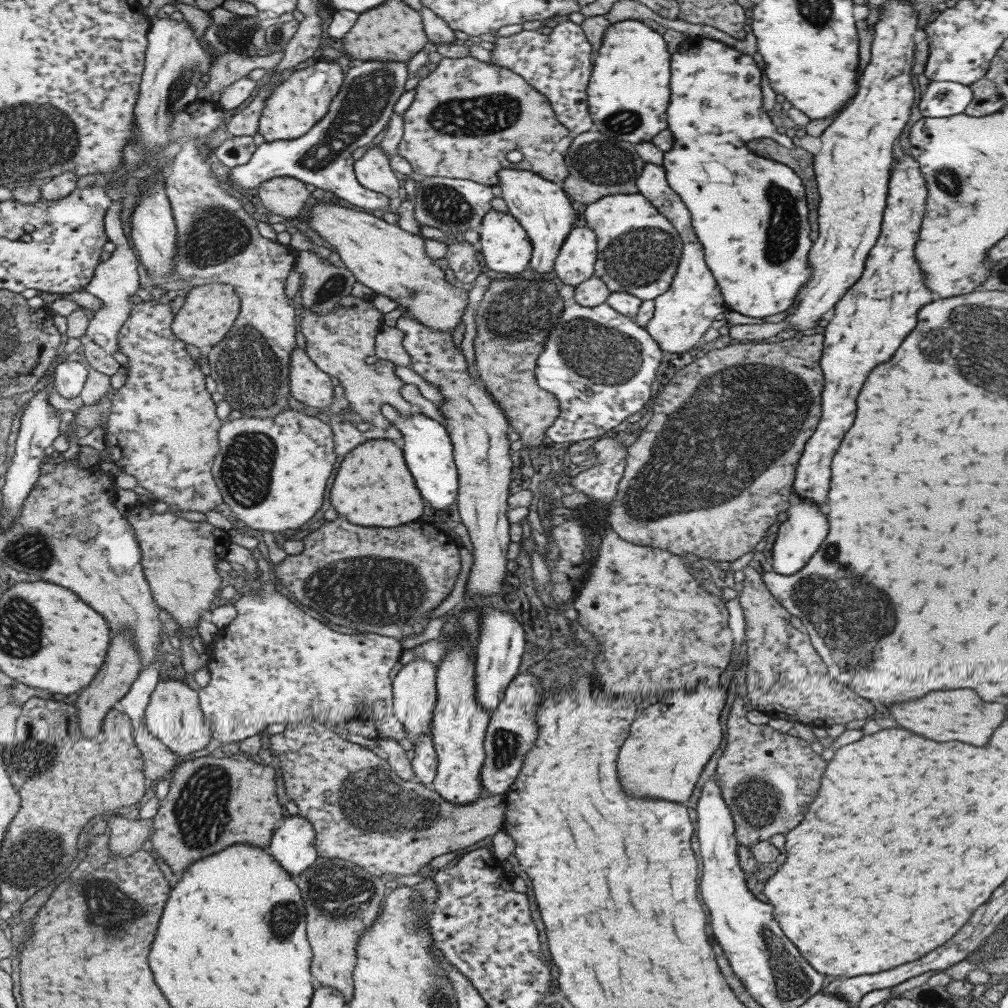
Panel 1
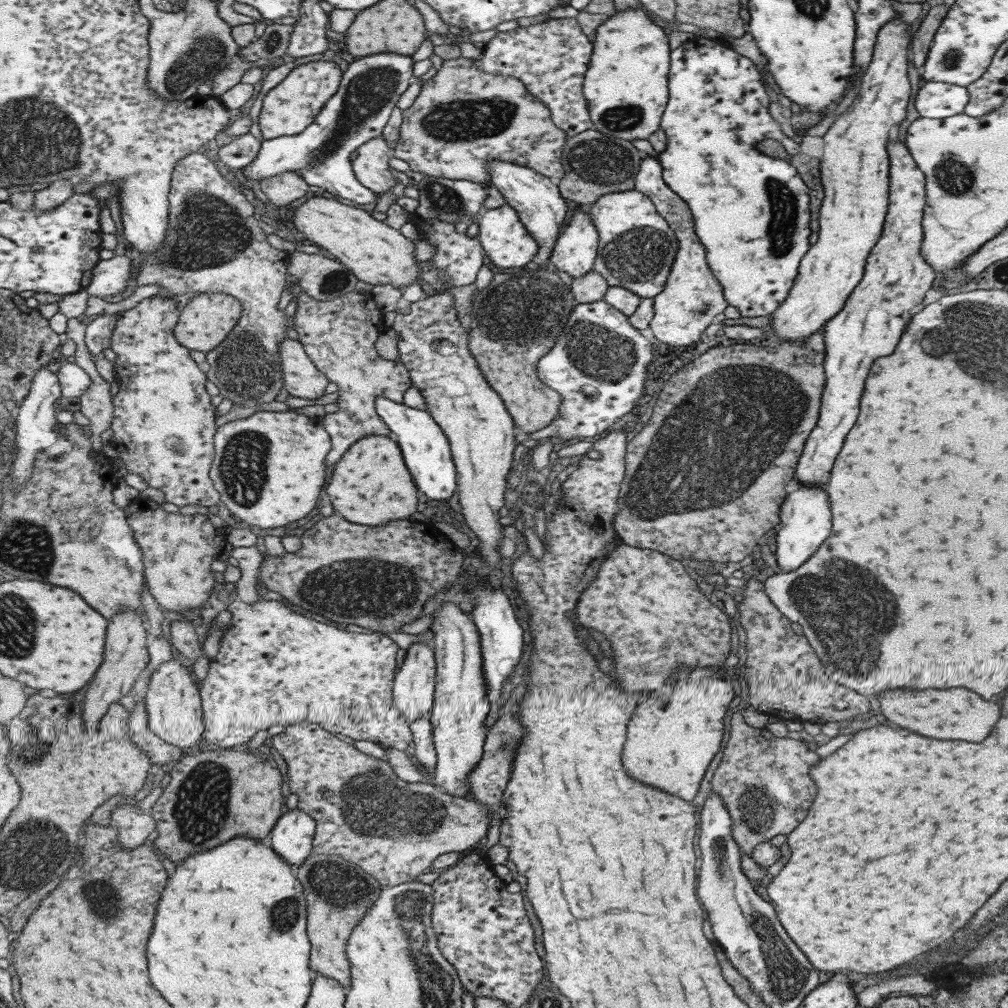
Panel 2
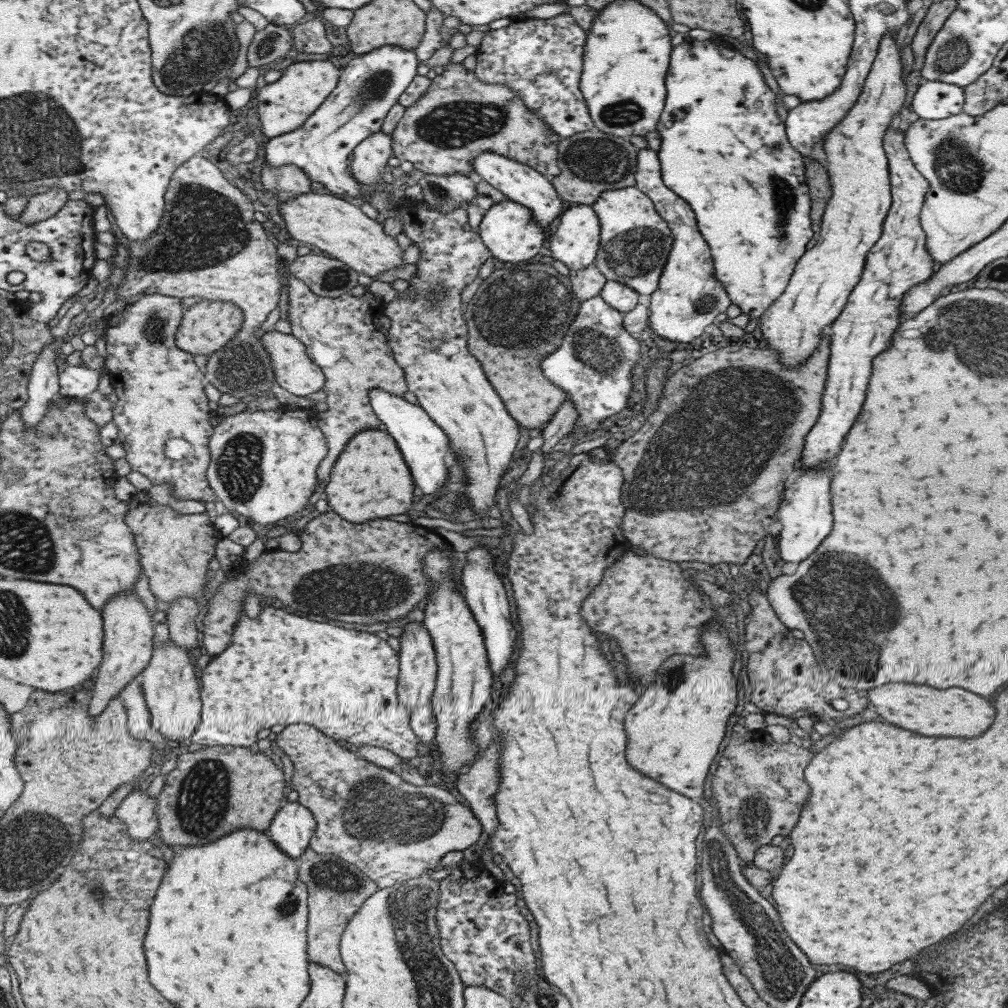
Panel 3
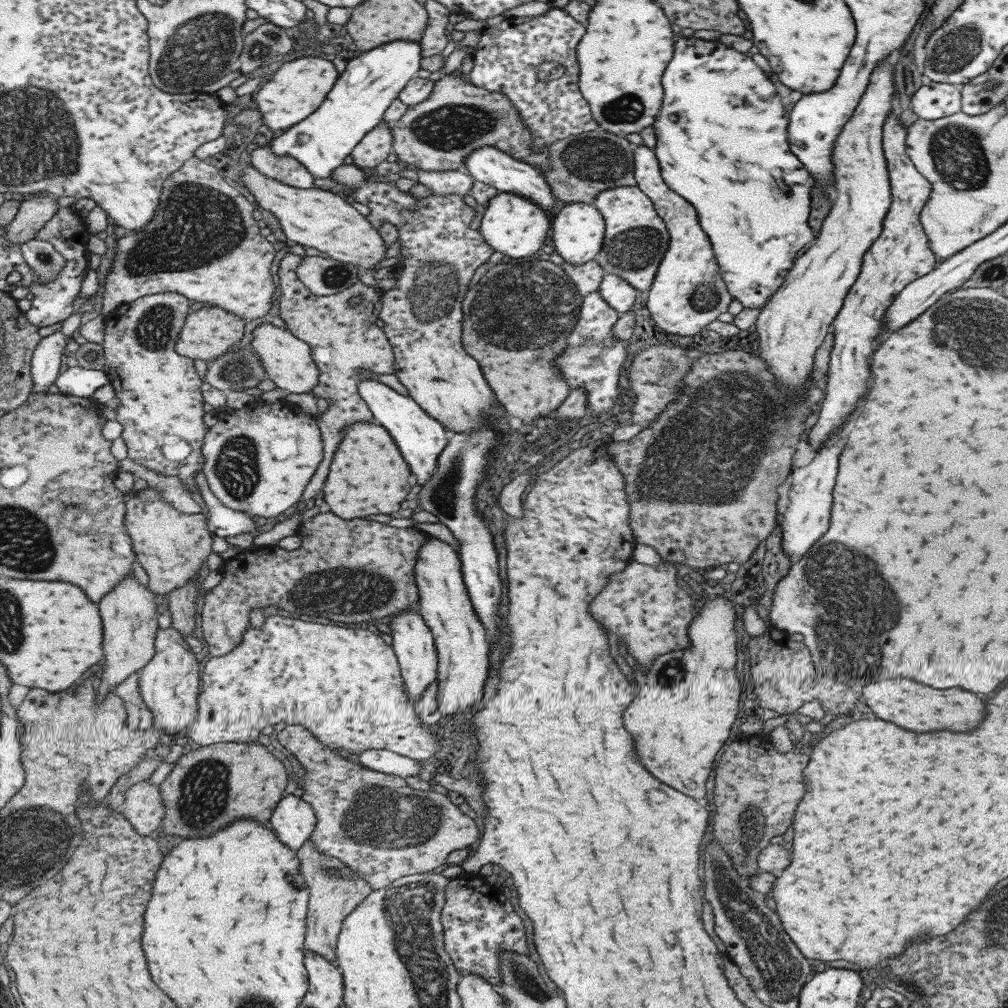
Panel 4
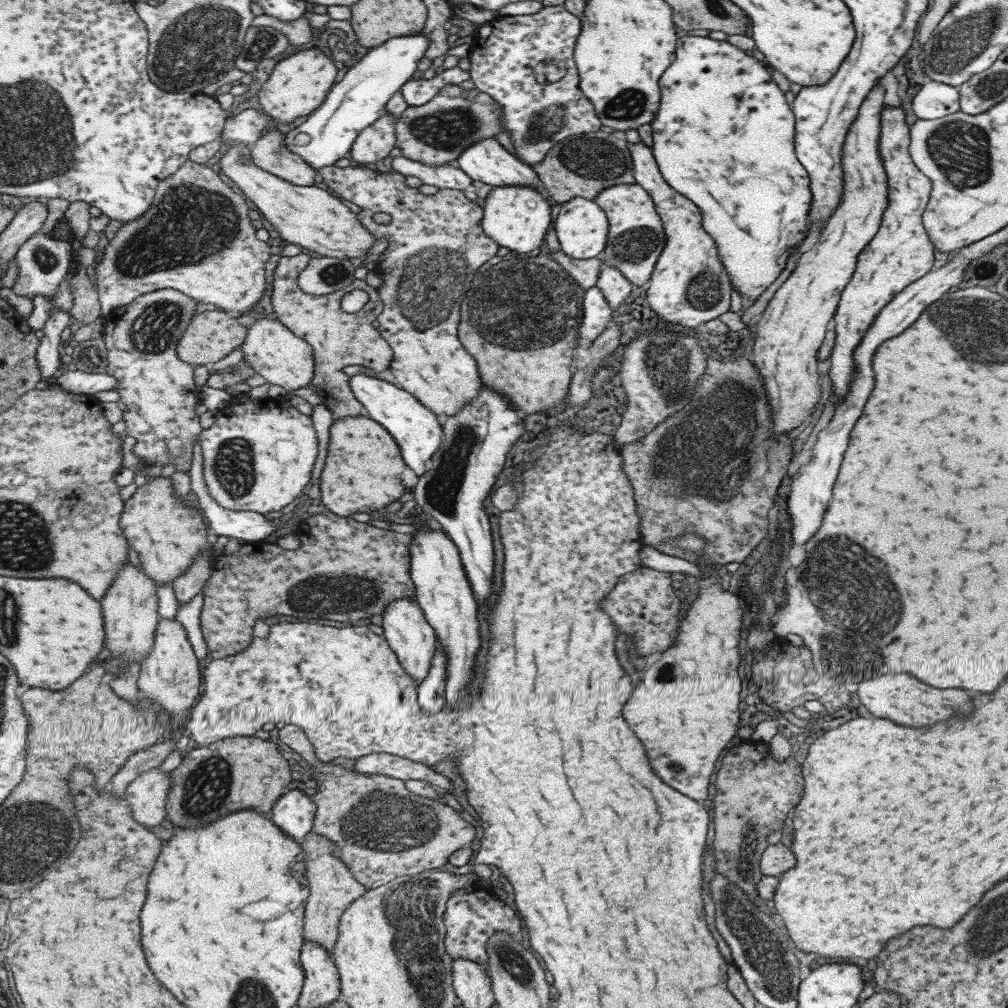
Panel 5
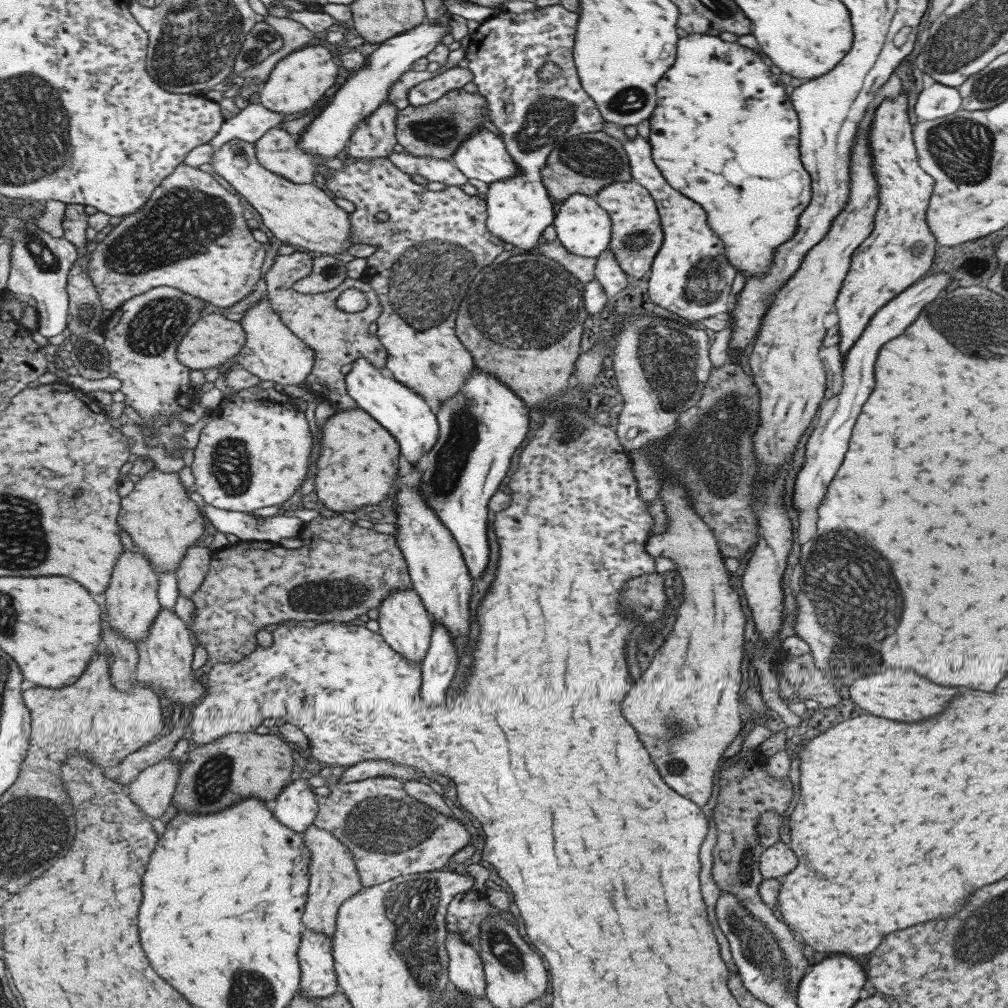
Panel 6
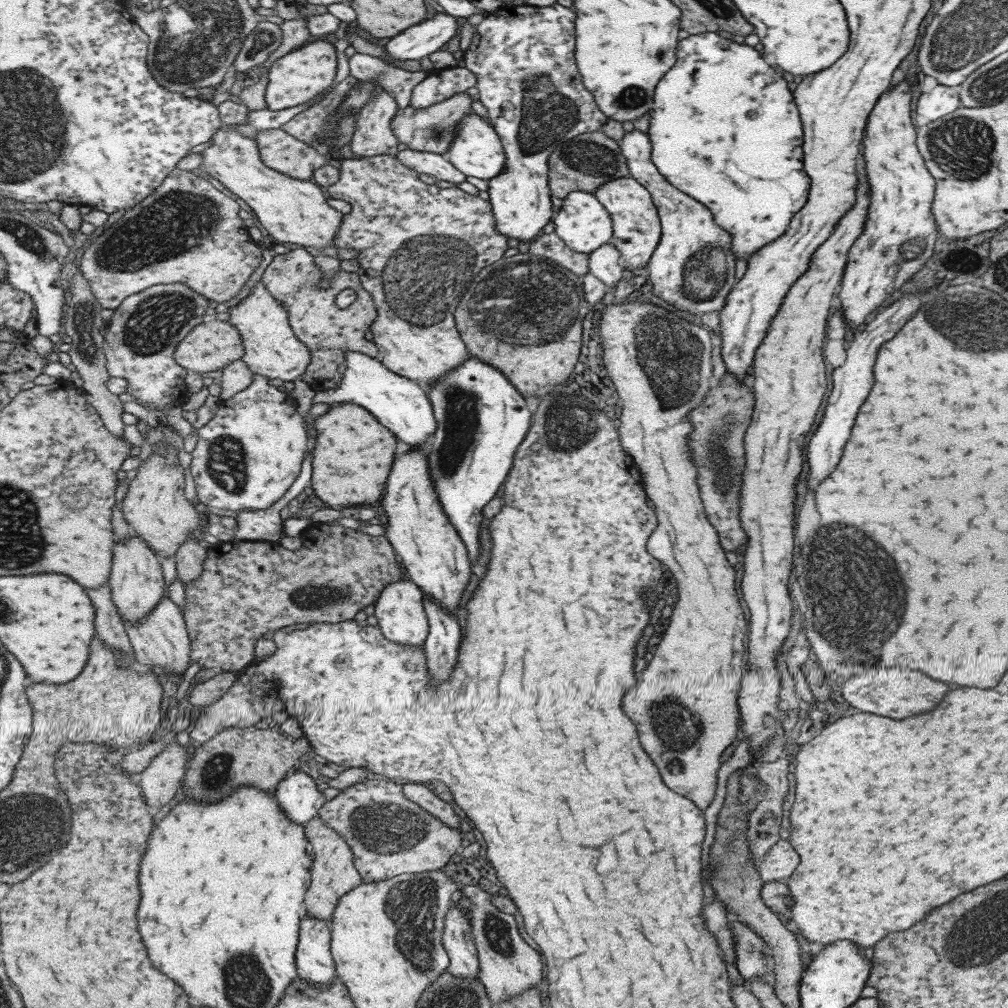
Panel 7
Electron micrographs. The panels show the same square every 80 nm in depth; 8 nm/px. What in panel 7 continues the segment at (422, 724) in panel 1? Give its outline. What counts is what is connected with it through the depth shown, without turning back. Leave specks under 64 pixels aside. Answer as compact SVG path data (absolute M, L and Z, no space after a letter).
M408 578L390 582L378 594L373 605L373 616L380 633L387 641L407 648L421 647L428 633L428 622L421 604L422 592Z

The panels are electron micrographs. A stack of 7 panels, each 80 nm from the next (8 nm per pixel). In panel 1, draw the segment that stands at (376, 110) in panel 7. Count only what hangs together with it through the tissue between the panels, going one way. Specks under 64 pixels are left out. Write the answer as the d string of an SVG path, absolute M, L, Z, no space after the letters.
M379 145L366 146L364 154L353 161L352 170L357 182L367 190L388 196L397 197L399 182L391 167L388 165L388 156Z

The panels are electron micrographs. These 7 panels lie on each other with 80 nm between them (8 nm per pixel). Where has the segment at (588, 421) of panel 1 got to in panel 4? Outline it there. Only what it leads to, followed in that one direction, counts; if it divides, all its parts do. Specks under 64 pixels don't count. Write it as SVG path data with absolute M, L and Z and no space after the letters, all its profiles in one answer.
M598 291L583 296L577 322L567 337L564 351L559 358L555 357L557 364L552 362L552 367L557 368L569 390L577 388L587 394L585 408L589 413L603 414L603 410L613 407L617 396L621 394L618 387L619 370L627 360L625 346L628 342L612 338L612 326L619 315L602 299Z

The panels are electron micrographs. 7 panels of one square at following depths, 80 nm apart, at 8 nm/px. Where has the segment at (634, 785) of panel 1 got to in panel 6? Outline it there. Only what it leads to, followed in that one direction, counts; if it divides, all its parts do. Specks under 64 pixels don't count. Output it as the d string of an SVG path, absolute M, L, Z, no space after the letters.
M669 475L660 478L658 498L667 515L666 529L648 537L644 549L648 555L662 556L674 562L675 569L681 576L683 604L679 604L673 628L661 648L657 648L657 652L653 654L651 664L645 668L639 682L635 682L625 694L621 702L621 714L639 734L639 740L649 752L651 762L659 770L661 780L683 798L689 798L702 807L711 794L713 774L719 766L721 754L733 742L741 728L739 664L743 656L741 646L745 616L741 612L737 593L731 590L728 583L729 572L725 569L716 538L701 518L697 518L686 492L688 490Z

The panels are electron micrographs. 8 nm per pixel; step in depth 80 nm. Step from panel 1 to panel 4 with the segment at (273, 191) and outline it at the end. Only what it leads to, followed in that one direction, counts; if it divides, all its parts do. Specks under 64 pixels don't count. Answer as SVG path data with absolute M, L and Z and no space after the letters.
M262 134L260 146L253 150L247 159L251 160L261 174L265 174L271 180L281 181L297 188L311 188L314 178L300 162L290 156L279 156L272 153L269 144L271 137Z

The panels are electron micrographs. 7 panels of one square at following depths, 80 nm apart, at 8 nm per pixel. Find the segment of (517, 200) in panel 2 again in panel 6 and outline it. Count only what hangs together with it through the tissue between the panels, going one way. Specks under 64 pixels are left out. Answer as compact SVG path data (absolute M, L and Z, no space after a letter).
M484 128L473 131L449 160L467 179L480 180L487 185L519 174L502 139Z

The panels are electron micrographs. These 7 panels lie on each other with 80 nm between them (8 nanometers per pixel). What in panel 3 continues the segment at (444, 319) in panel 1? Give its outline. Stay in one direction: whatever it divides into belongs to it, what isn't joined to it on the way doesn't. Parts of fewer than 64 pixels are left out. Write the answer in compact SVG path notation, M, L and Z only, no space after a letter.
M309 190L289 199L278 200L277 210L283 216L285 228L292 239L319 248L357 274L372 277L404 264L401 262L403 251L393 237L383 233L381 223L368 218L358 206L336 195L317 194Z

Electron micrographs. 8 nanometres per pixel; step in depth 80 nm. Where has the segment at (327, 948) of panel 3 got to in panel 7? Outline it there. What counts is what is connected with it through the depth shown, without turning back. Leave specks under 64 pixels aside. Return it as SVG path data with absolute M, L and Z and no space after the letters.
M319 817L305 823L305 834L313 849L312 885L309 894L305 894L306 915L329 924L333 918L333 907L343 894L357 888L360 877L353 867L353 858L348 844L339 836L337 831L330 829L321 822Z

